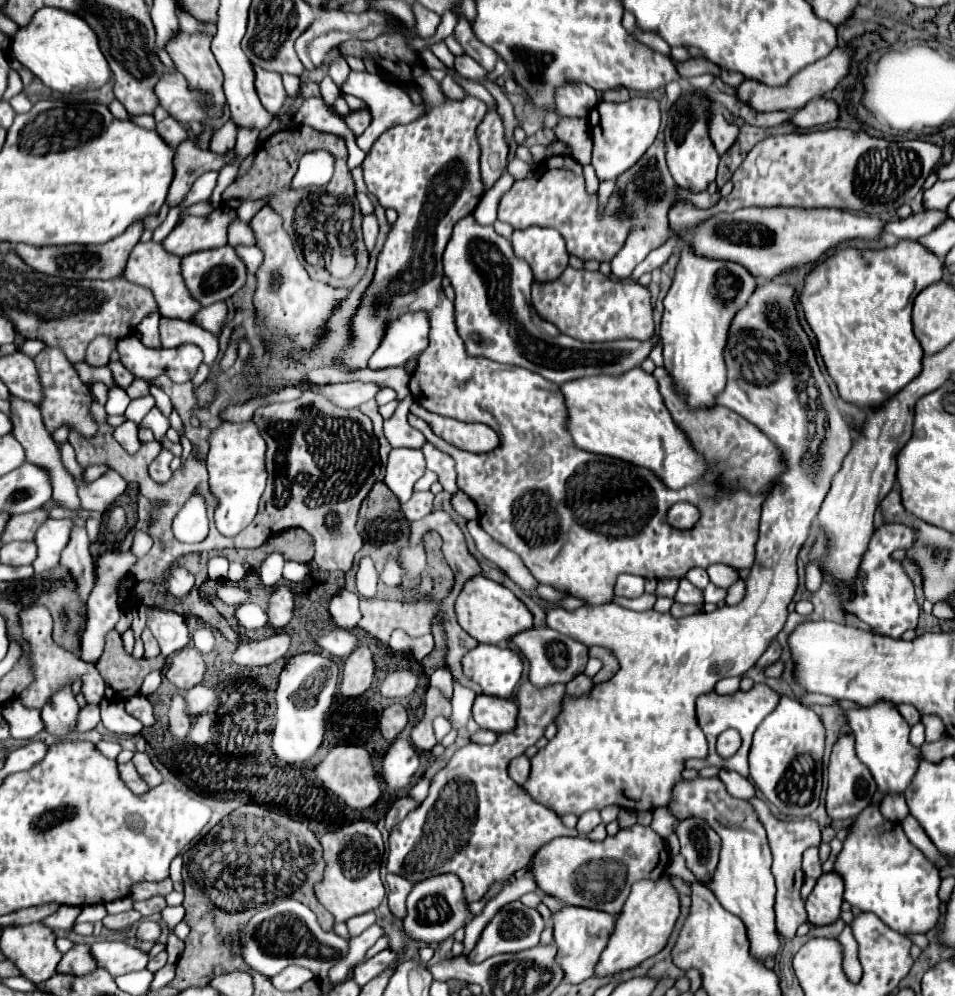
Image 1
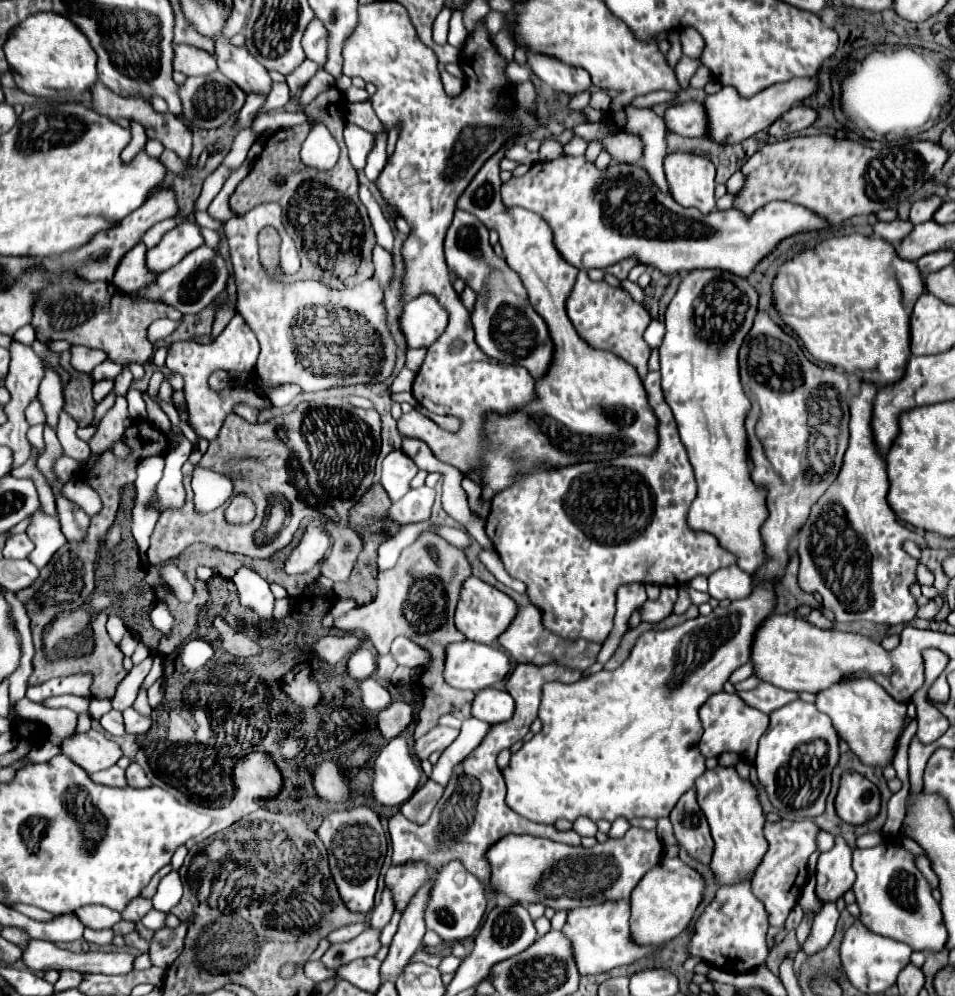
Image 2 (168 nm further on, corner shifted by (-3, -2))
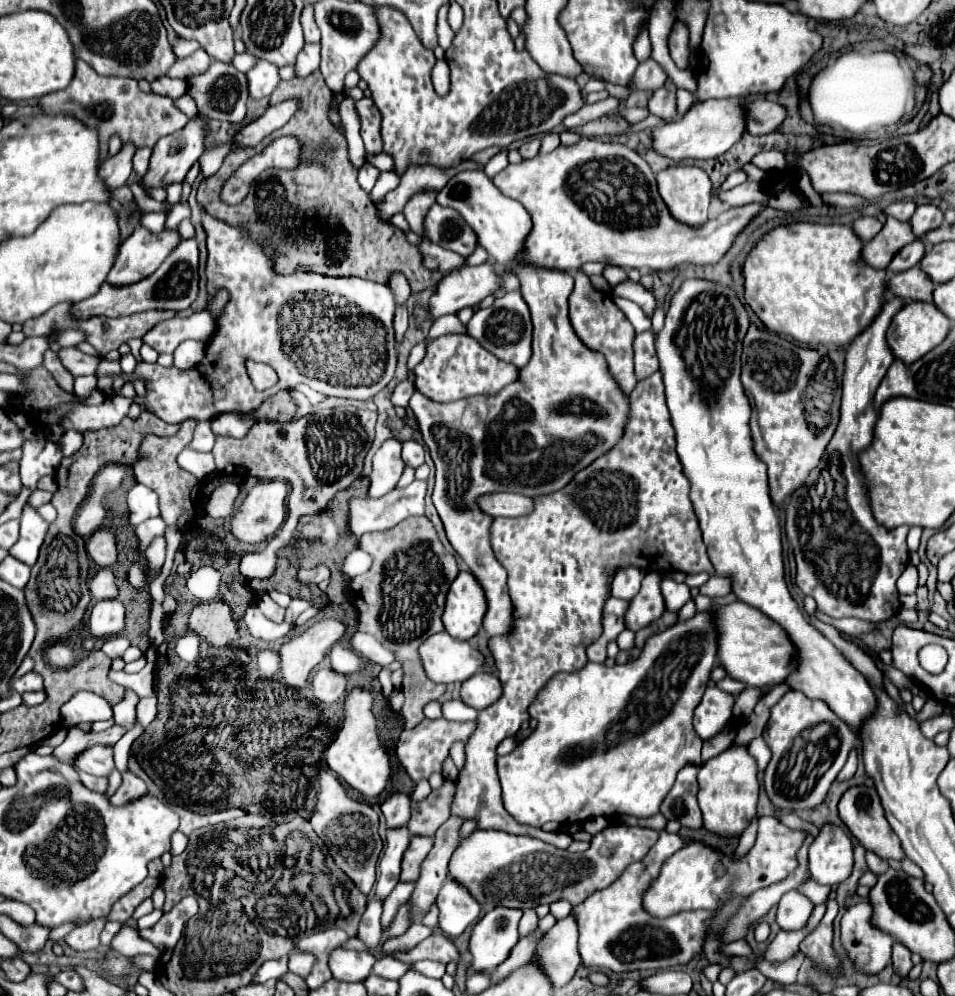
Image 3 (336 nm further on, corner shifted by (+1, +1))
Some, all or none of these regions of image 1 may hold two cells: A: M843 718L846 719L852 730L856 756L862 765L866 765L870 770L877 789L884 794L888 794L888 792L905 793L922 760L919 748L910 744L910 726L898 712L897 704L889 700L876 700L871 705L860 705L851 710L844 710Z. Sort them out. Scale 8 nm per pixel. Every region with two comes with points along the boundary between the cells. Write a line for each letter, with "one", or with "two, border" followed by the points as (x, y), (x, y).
A: one

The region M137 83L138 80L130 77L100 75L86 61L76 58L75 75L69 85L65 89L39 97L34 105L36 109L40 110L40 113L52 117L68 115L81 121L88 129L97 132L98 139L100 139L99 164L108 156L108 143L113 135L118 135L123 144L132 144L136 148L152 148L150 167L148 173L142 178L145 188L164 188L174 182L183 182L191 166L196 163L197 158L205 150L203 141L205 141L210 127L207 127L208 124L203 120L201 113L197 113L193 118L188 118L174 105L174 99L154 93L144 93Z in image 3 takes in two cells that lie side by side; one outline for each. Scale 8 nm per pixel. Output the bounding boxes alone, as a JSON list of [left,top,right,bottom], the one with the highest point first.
[[34,58,190,164],[142,113,210,188]]

